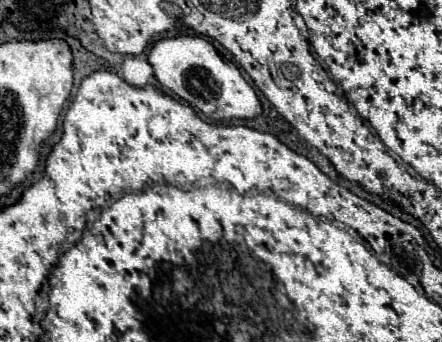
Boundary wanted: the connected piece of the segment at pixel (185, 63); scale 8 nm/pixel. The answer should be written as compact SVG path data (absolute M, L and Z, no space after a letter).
M178 36L158 40L148 54L148 62L154 68L156 80L164 88L172 90L178 98L206 114L210 120L248 120L262 112L256 92L242 78L240 70L224 62L206 38Z

